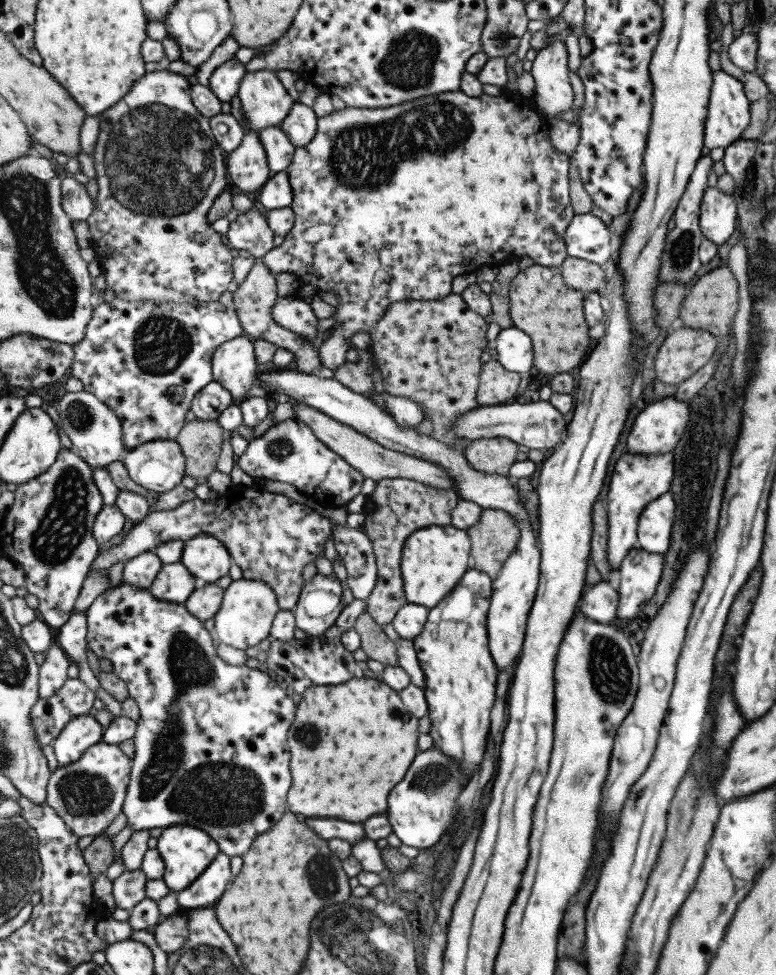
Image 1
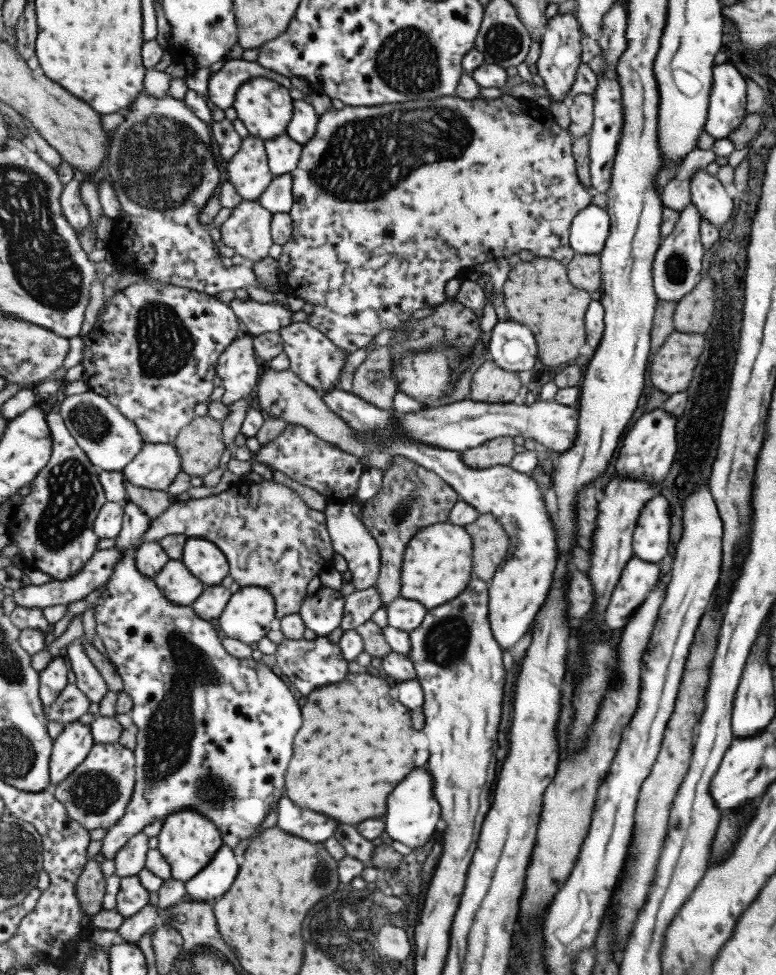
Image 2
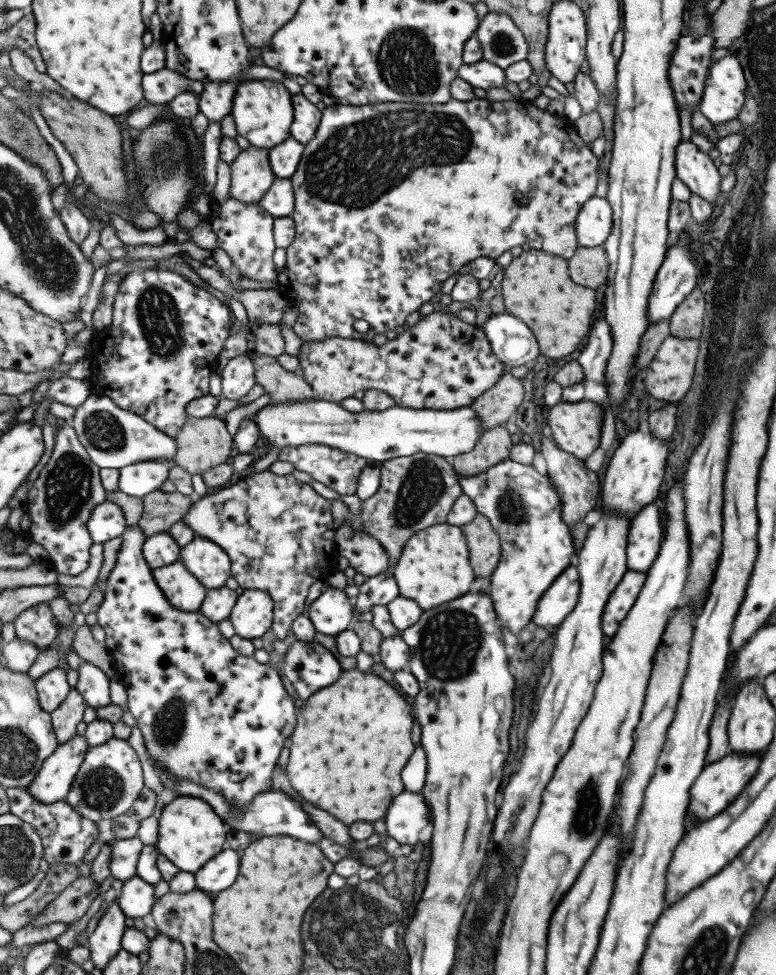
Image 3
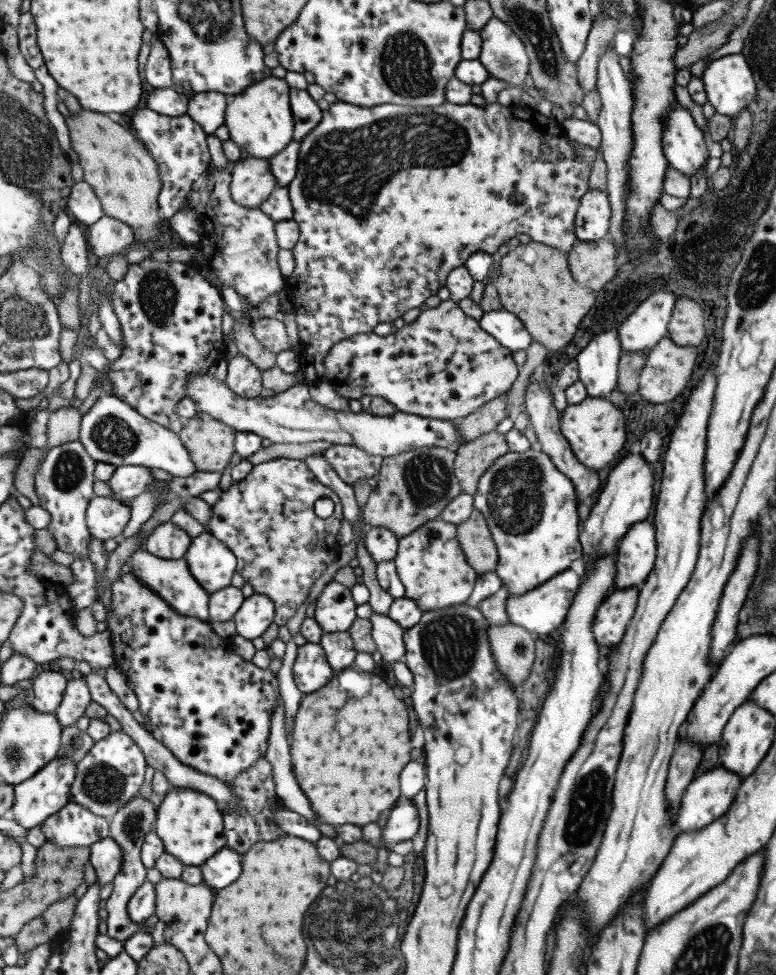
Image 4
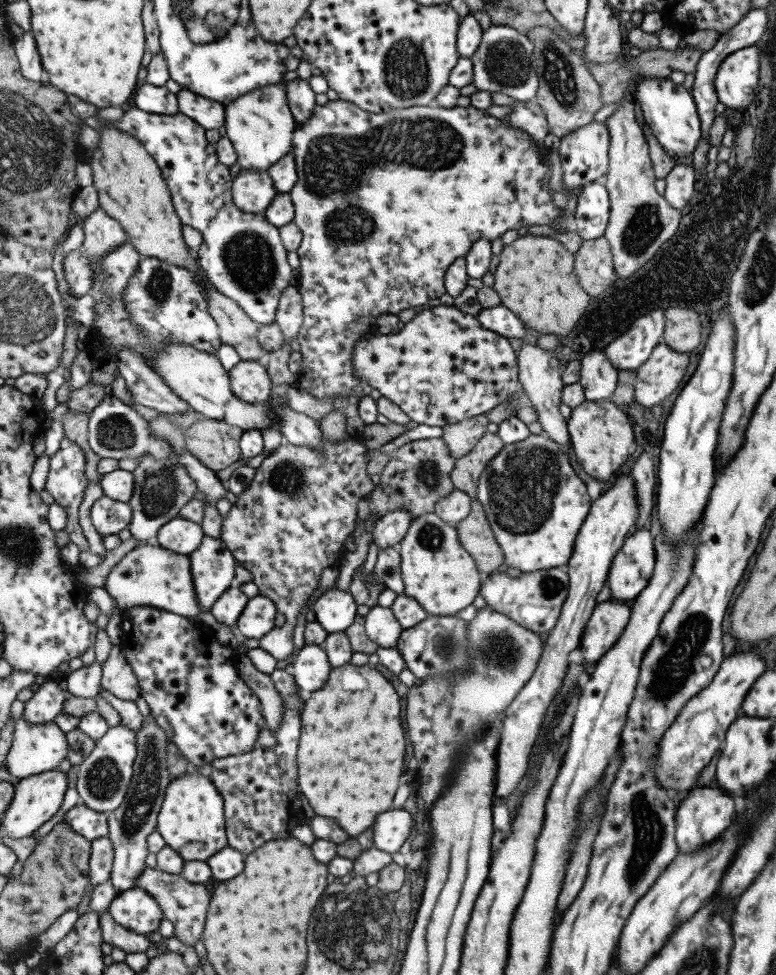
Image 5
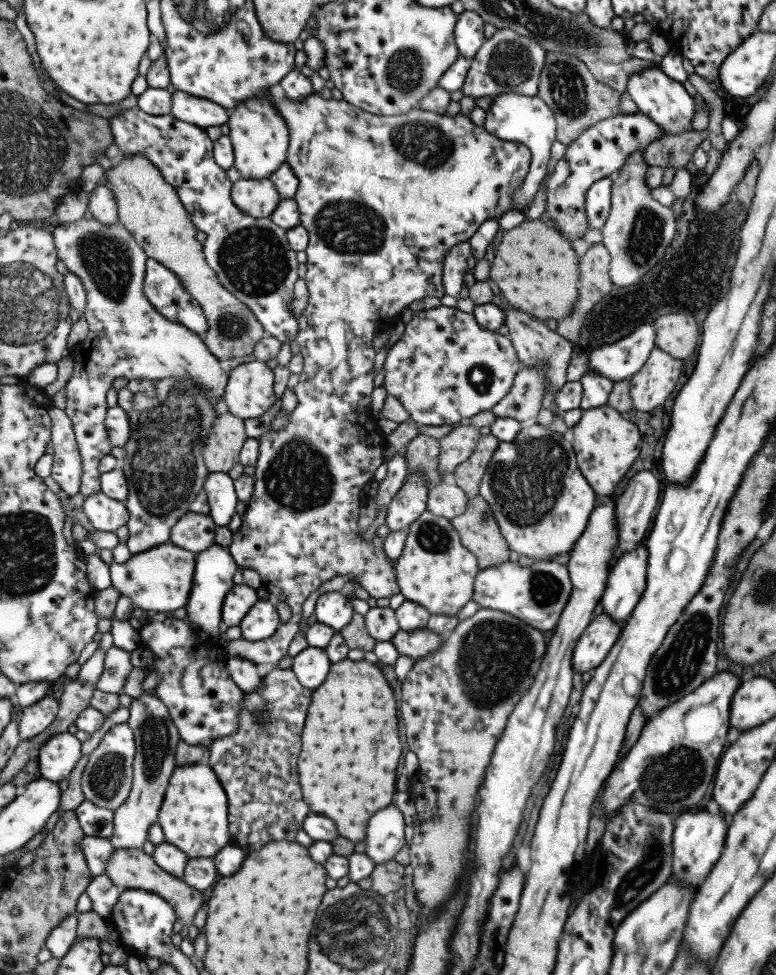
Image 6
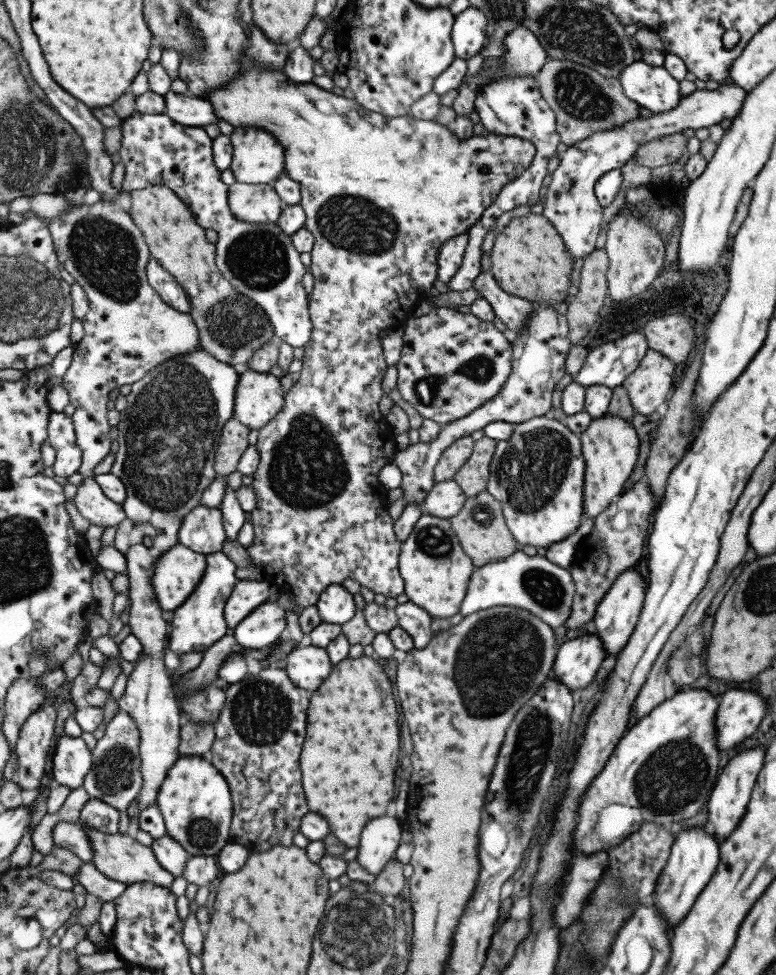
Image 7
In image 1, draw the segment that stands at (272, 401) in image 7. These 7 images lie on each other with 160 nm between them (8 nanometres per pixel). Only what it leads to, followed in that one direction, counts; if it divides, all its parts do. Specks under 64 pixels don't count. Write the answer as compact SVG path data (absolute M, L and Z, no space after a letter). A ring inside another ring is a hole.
M247 334L223 343L214 352L214 359L211 363L214 368L214 379L221 381L223 386L234 394L234 398L238 403L251 394L258 393L255 384L257 384L256 380L261 370L256 356L255 343L253 338Z

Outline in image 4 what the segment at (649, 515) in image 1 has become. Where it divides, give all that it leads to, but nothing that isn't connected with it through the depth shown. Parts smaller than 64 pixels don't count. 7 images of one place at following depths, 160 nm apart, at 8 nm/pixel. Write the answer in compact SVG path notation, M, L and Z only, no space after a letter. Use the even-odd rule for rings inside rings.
M650 519L633 524L616 546L614 589L640 588L653 569L656 557Z

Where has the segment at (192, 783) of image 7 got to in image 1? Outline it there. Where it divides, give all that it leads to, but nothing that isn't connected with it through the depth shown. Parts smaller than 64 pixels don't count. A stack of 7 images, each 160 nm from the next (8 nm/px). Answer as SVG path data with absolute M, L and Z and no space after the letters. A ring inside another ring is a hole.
M176 824L163 829L158 837L157 848L166 864L166 871L162 879L171 890L179 892L189 888L211 866L221 852L219 843L209 832L185 824Z

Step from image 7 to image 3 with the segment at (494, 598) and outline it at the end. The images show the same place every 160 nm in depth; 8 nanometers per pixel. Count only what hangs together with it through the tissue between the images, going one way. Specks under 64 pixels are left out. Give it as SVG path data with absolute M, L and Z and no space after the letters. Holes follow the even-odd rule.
M566 566L551 587L538 600L530 622L550 630L557 626L577 602L578 581L576 566Z

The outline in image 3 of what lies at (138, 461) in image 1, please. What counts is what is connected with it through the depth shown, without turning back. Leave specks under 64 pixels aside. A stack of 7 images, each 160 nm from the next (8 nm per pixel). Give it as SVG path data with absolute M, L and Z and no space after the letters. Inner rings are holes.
M146 460L120 469L120 488L132 497L143 498L159 490L170 480L172 464L169 461Z

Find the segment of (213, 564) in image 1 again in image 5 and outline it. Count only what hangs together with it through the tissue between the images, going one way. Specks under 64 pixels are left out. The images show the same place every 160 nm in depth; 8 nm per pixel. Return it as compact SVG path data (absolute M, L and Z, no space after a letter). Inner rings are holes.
M208 535L190 558L200 605L204 611L211 611L214 604L236 585L235 566L239 562L222 539Z

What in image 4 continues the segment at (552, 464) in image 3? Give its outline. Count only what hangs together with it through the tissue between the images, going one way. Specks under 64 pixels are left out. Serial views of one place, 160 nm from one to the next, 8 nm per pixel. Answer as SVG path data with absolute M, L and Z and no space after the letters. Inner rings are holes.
M528 377L528 384L524 391L524 408L528 415L528 423L531 424L533 432L537 437L537 442L540 444L540 451L544 452L549 458L553 466L558 471L571 481L574 488L577 503L585 502L590 503L596 495L598 487L602 483L602 474L583 466L572 453L569 443L564 439L564 436L560 433L559 419L560 413L553 406L552 394L545 388L541 388L537 380Z

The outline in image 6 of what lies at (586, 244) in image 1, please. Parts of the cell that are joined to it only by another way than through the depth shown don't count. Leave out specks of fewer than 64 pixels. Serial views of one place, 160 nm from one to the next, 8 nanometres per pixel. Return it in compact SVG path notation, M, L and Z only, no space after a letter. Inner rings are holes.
M611 177L596 180L585 192L584 213L589 229L600 230L608 217L611 183Z

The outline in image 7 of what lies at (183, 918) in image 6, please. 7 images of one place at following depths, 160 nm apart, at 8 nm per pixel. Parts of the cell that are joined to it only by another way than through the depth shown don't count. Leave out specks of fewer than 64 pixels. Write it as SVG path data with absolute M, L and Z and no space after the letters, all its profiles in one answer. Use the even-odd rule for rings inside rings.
M80 820L79 824L81 827L85 827L90 834L94 848L95 858L93 862L95 866L109 878L128 885L139 882L153 882L159 886L169 888L173 884L176 876L166 868L163 868L154 853L154 849L151 846L144 846L137 842L133 833L109 834L93 828L90 824L82 822L82 820Z

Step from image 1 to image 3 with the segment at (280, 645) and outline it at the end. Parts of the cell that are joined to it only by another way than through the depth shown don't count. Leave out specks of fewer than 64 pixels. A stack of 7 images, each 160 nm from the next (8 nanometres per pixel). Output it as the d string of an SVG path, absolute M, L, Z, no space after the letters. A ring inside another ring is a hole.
M388 569L383 573L365 578L366 581L358 588L359 592L354 603L354 618L356 621L357 612L368 610L374 604L387 604L396 596L399 596L398 587ZM302 640L290 646L281 670L292 692L304 701L335 684L344 671L333 652L315 641Z

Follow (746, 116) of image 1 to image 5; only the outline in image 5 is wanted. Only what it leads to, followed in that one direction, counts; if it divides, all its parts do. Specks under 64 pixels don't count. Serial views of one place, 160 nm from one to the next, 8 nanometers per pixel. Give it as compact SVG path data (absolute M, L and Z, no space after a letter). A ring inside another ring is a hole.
M755 46L731 52L717 68L713 79L717 101L737 110L750 105L758 88L759 57Z

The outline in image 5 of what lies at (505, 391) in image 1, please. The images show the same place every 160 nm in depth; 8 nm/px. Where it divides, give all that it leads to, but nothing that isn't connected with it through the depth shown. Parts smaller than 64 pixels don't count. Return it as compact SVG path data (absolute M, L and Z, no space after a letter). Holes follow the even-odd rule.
M479 413L477 416L442 427L441 439L447 445L454 460L466 455L475 446L482 434L486 432L487 424L489 421L486 413Z

